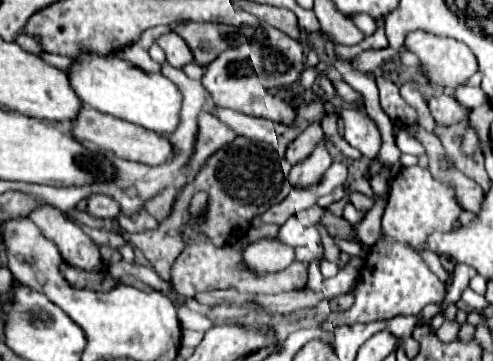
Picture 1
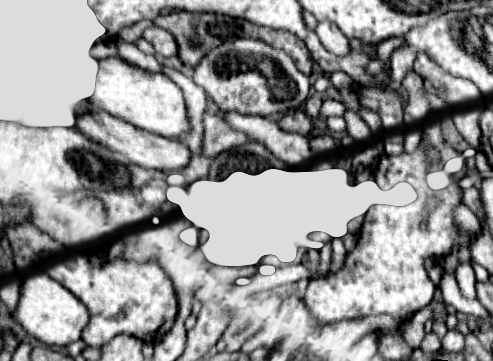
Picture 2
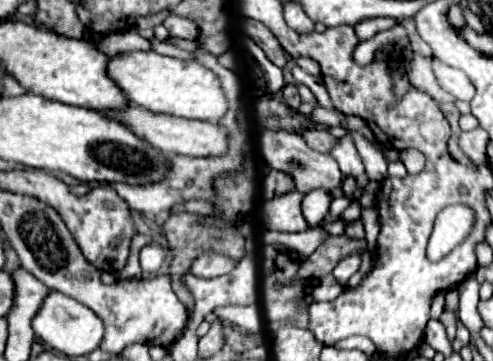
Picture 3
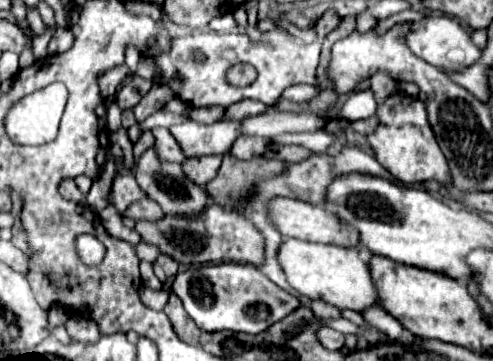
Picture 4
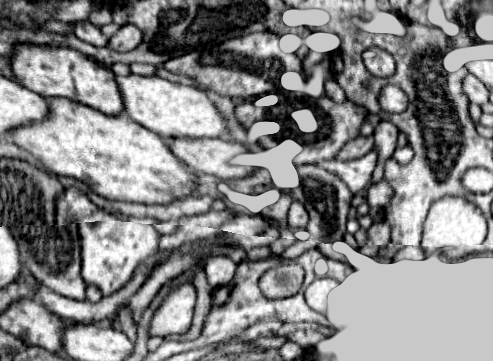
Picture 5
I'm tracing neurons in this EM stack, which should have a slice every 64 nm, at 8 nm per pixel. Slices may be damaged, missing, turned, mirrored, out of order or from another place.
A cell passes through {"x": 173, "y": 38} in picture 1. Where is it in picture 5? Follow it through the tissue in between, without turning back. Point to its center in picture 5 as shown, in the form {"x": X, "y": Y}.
{"x": 129, "y": 38}

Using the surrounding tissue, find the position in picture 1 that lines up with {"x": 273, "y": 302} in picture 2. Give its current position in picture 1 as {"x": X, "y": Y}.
{"x": 297, "y": 339}

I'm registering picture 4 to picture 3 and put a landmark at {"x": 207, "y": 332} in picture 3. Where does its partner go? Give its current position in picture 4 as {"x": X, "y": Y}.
{"x": 310, "y": 32}

